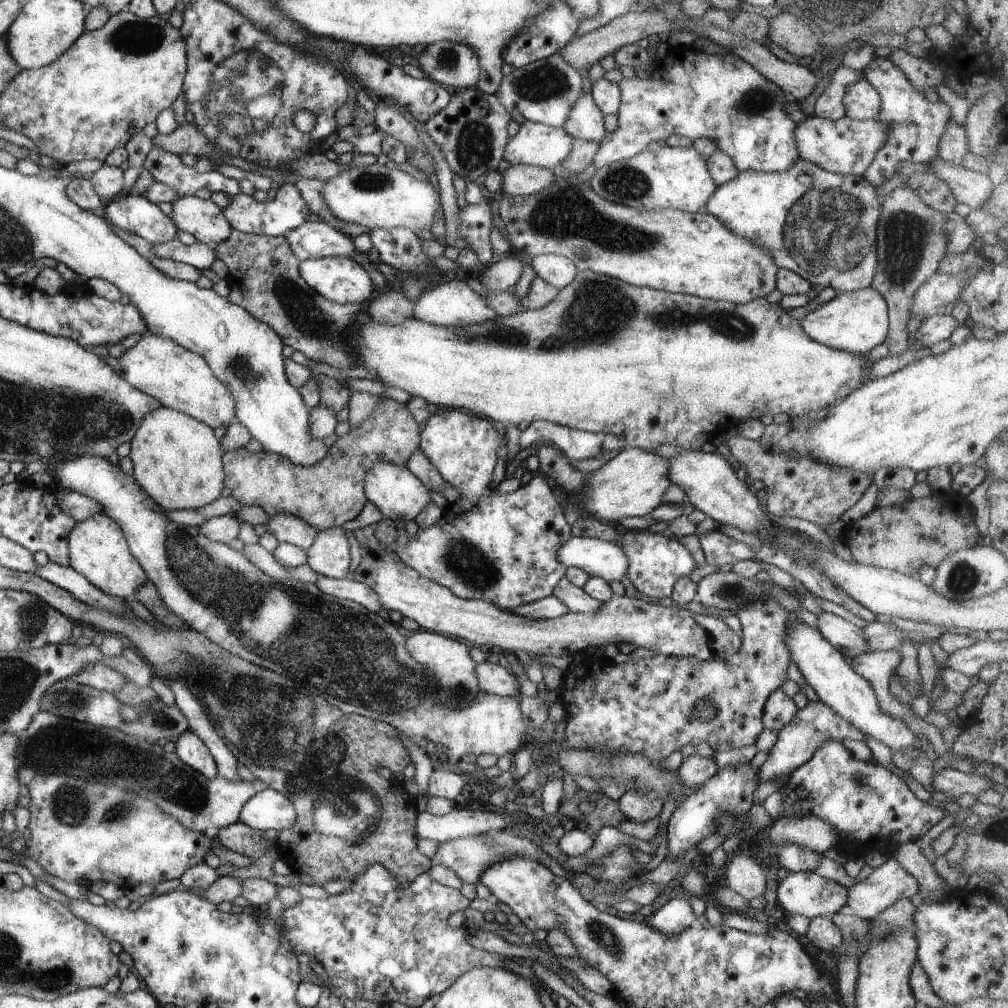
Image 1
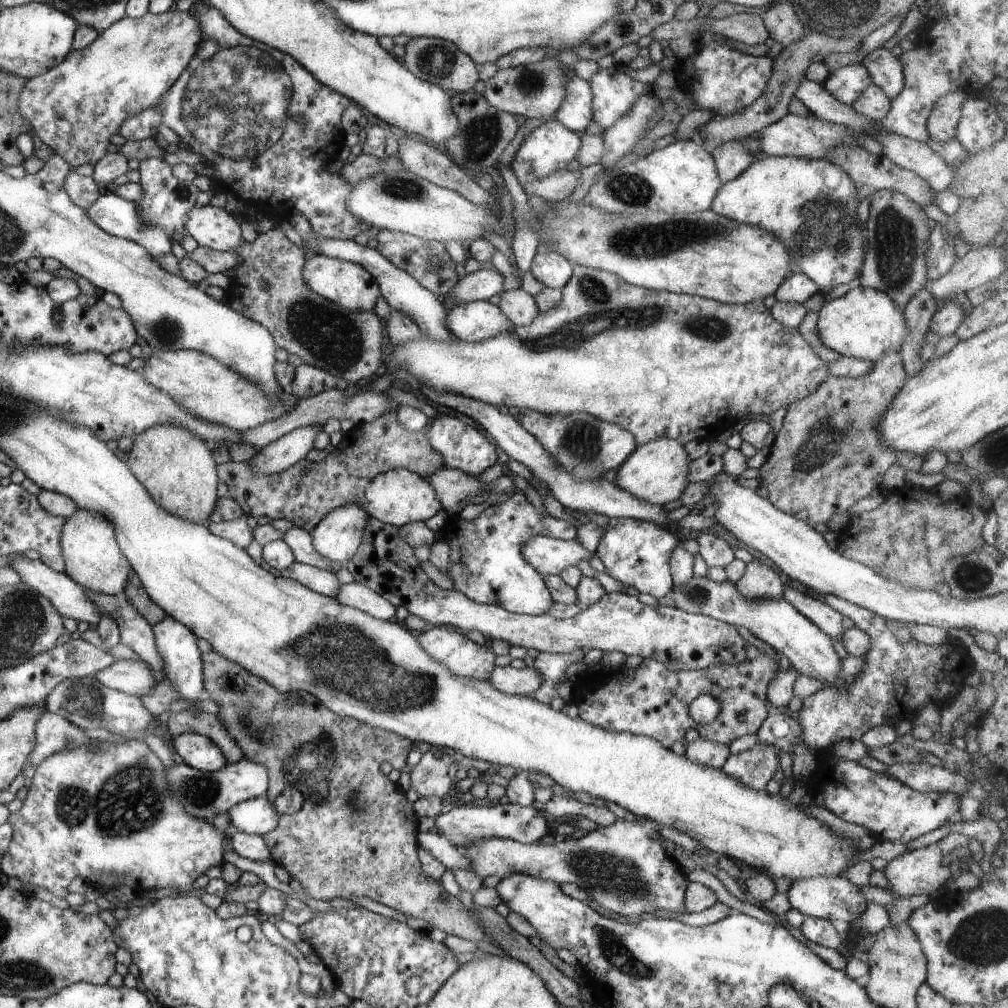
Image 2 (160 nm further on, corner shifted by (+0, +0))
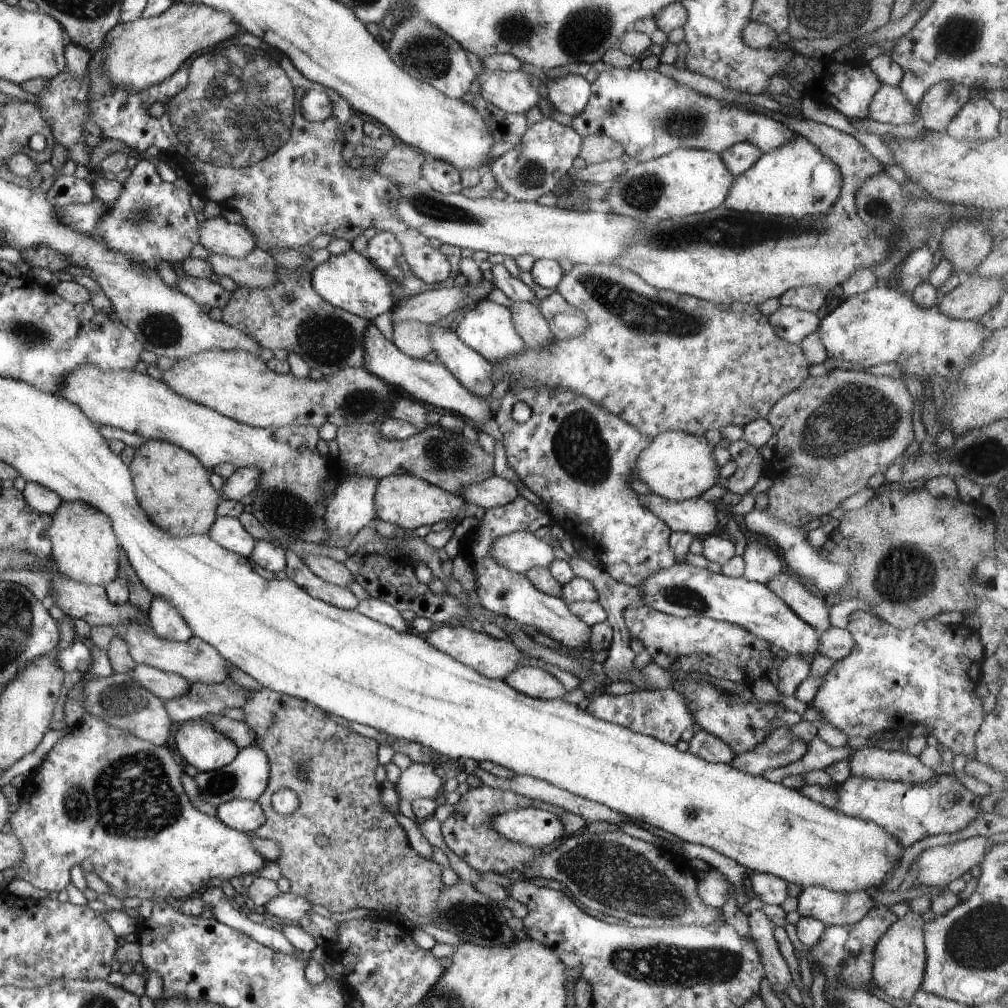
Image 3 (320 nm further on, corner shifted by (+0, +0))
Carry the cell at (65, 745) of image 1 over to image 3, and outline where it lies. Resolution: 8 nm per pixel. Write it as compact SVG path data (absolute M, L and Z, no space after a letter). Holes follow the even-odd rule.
M256 744L239 749L236 758L226 766L213 771L200 771L194 777L202 799L214 806L232 799L256 801L269 783L270 761L267 754Z

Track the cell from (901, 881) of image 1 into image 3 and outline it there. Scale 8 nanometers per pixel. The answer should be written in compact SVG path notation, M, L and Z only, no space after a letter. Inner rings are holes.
M975 836L962 839L952 844L944 846L930 847L924 849L918 858L919 873L915 881L914 888L917 889L919 883L930 886L946 888L952 880L960 878L974 866L978 866L984 860L986 853L994 846L992 841L985 836Z

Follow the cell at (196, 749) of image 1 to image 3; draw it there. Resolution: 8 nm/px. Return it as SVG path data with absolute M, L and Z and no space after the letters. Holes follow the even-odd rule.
M202 717L181 725L174 742L186 764L192 764L200 771L213 771L236 758L239 748L232 739Z

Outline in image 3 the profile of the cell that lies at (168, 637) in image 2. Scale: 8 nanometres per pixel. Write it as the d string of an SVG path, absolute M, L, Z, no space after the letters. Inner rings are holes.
M154 595L147 610L147 617L152 630L163 639L187 641L192 629L180 614L163 596Z

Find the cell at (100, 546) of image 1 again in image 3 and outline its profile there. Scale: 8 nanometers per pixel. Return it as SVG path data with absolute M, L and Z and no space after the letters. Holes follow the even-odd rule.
M68 501L63 502L52 517L52 528L48 530L52 543L51 556L62 574L72 581L98 586L104 586L118 577L121 543L109 515L88 503Z

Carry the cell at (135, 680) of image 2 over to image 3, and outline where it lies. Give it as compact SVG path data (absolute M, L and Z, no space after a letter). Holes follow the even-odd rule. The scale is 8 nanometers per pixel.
M137 664L134 671L128 674L162 700L179 699L191 691L191 682L188 679L148 665Z

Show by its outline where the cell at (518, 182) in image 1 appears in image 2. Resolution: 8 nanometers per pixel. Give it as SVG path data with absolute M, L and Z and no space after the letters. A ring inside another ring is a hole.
M568 169L559 170L550 176L522 185L526 194L541 196L547 201L555 203L564 201L574 192L581 182L581 172Z

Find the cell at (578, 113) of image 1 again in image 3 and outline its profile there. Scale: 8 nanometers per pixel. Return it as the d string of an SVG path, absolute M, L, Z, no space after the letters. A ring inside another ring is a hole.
M576 74L550 79L542 89L554 109L573 118L584 110L591 95L591 83L585 76Z

